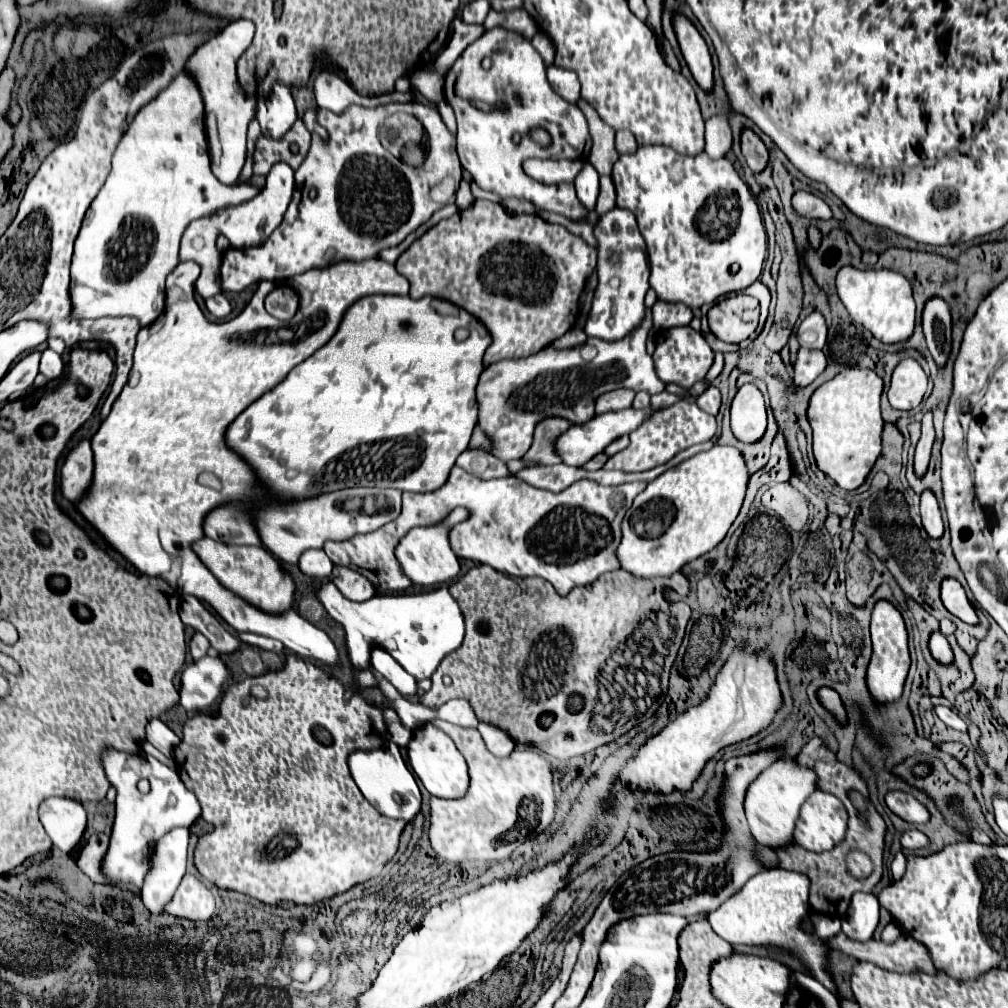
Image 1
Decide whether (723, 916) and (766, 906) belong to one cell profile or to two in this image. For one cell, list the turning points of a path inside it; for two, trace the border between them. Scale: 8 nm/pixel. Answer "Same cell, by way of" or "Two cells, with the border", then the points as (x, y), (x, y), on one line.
Same cell, by way of (750, 925)

